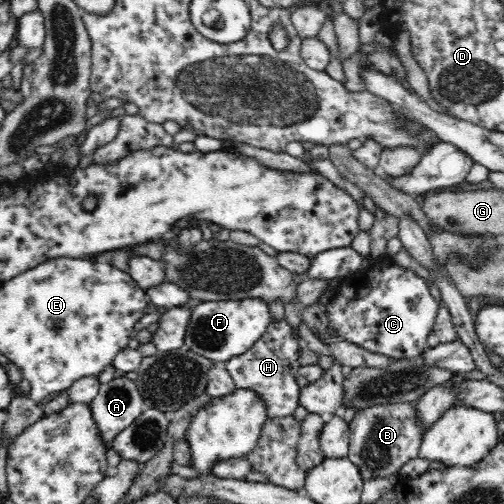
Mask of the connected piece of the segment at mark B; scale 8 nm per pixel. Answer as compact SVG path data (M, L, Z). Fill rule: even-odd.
M404 402L404 404L386 404L386 406L372 406L372 408L366 408L366 410L360 410L360 412L356 412L354 419L349 424L349 454L348 457L350 459L350 462L356 466L356 468L360 471L362 480L372 480L372 478L390 478L396 477L397 481L399 480L398 474L400 470L402 470L403 466L406 466L410 460L414 460L414 458L418 458L419 454L419 448L421 445L421 430L419 430L419 426L417 425L415 410L414 410L414 403L413 404L407 404L407 402Z

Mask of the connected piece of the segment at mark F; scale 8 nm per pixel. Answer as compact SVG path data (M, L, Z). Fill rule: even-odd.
M244 298L235 302L230 302L229 300L218 300L218 302L204 301L194 307L194 312L192 312L190 322L188 322L188 328L182 337L182 343L192 352L225 364L228 360L232 360L234 356L244 354L246 350L250 350L251 346L254 346L256 341L260 340L266 327L271 322L268 309L269 306L263 300L258 300L257 298Z

